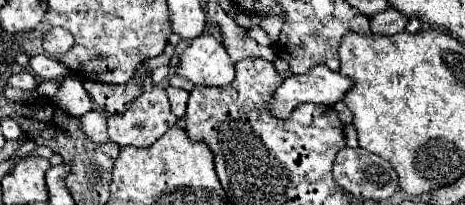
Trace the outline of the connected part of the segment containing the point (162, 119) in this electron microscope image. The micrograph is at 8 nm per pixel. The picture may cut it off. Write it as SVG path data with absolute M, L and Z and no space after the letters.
M142 64L136 68L134 76L140 78L142 94L130 104L130 108L124 114L108 116L108 136L118 146L146 148L146 146L154 144L154 140L158 140L166 130L170 130L176 124L178 118L170 112L170 104L168 104L168 96L166 96L164 86L162 84L154 84L152 82L152 74Z

